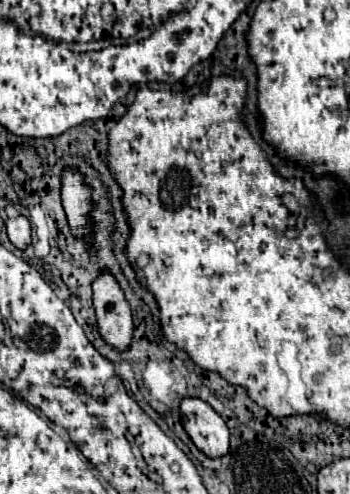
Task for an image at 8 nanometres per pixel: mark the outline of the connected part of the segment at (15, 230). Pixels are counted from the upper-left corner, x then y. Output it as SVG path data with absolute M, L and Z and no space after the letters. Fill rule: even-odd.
M18 216L14 220L6 222L6 230L8 230L8 240L20 248L26 250L30 246L30 222L24 216Z

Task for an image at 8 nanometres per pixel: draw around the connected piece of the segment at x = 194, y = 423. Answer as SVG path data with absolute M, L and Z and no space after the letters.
M184 398L180 414L186 434L200 452L210 458L222 458L228 454L228 426L210 404L200 398Z

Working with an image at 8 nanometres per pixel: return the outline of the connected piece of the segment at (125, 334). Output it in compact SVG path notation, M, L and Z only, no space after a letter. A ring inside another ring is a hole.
M110 274L98 276L92 288L98 332L102 340L118 352L128 350L132 344L132 316L124 292Z

